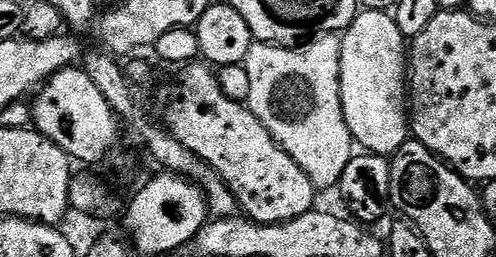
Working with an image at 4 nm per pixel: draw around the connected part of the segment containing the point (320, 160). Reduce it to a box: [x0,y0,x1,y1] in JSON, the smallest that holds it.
[244,34,356,189]

